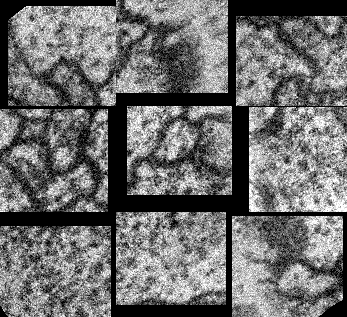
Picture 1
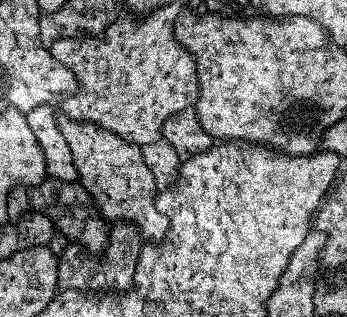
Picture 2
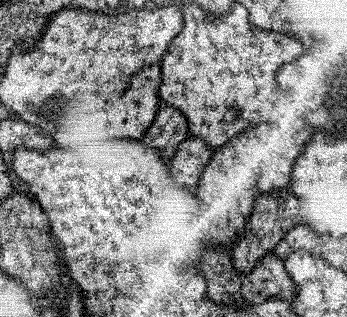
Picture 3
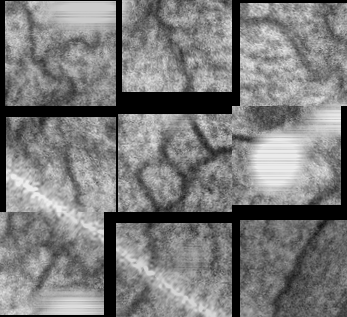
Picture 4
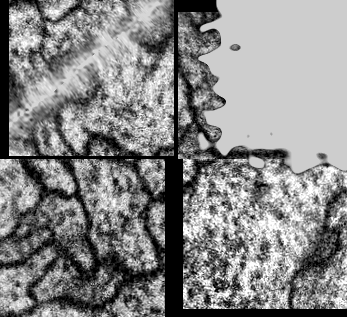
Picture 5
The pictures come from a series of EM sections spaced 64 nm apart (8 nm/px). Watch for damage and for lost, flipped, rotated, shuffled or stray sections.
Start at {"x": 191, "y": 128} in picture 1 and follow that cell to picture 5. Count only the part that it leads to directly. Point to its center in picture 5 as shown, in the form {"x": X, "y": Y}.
{"x": 160, "y": 176}

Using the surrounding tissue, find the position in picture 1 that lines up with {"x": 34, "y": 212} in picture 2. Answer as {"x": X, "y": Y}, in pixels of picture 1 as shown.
{"x": 58, "y": 98}

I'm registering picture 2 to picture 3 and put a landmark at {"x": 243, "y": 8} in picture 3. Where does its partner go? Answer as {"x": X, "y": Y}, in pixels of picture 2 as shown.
{"x": 112, "y": 25}

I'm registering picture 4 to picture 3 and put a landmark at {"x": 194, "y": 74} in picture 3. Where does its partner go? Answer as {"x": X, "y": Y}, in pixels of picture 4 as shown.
{"x": 153, "y": 65}

